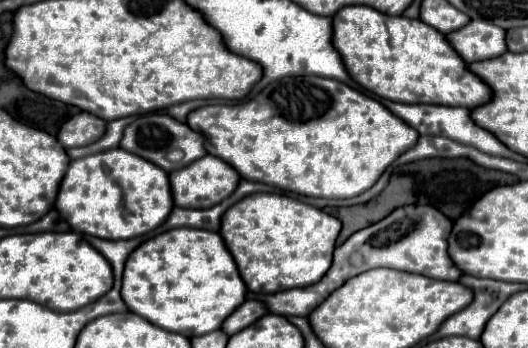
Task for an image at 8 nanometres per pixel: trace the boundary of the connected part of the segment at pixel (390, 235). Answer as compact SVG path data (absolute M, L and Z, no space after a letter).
M405 205L395 209L391 215L373 223L357 233L353 233L343 245L339 245L333 253L333 265L323 275L323 279L315 285L279 291L277 295L247 295L247 299L265 299L269 303L269 311L275 315L309 315L315 307L319 307L335 289L339 289L347 279L375 269L375 267L389 267L407 273L419 273L431 279L445 279L457 281L461 277L459 267L449 257L447 237L453 229L453 221L447 215L441 215L431 205Z

